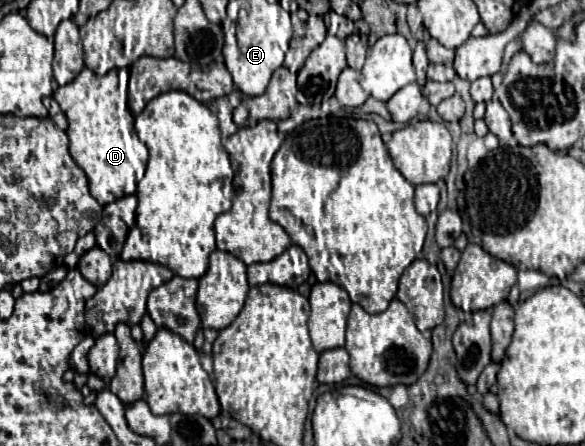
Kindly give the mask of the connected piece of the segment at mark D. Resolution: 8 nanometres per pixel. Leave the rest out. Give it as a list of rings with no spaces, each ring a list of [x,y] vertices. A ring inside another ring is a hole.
[[[128,68],[112,69],[102,77],[90,69],[82,69],[72,83],[56,89],[54,99],[67,117],[70,155],[86,173],[92,197],[100,205],[108,205],[134,195],[138,181],[144,177],[148,149],[138,139],[134,116],[128,109]]]

